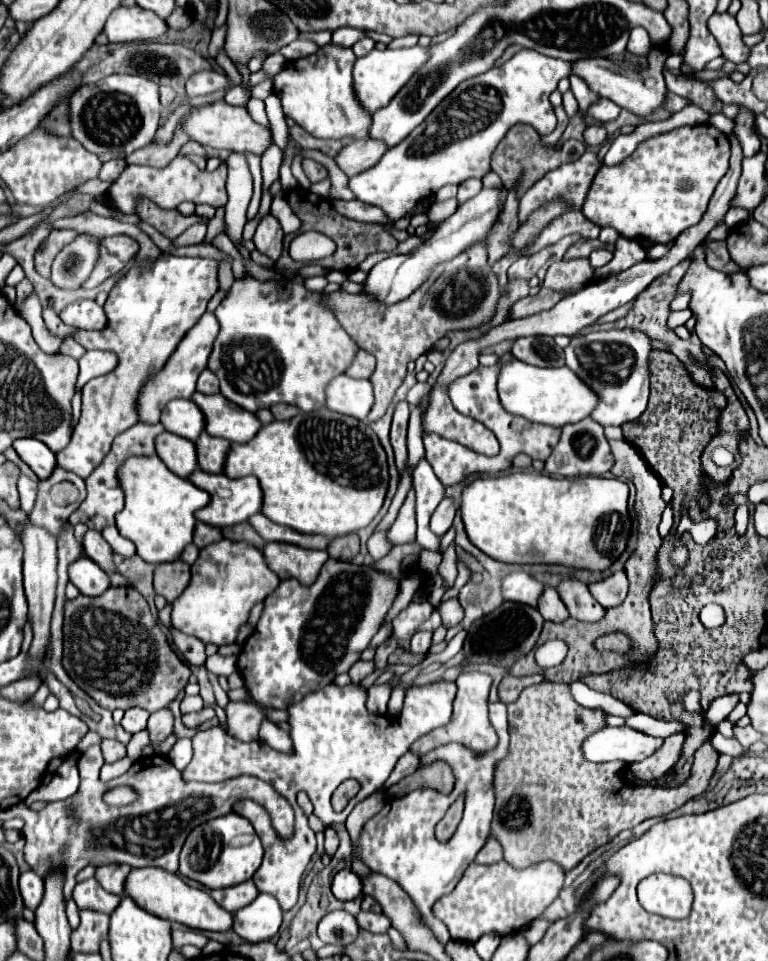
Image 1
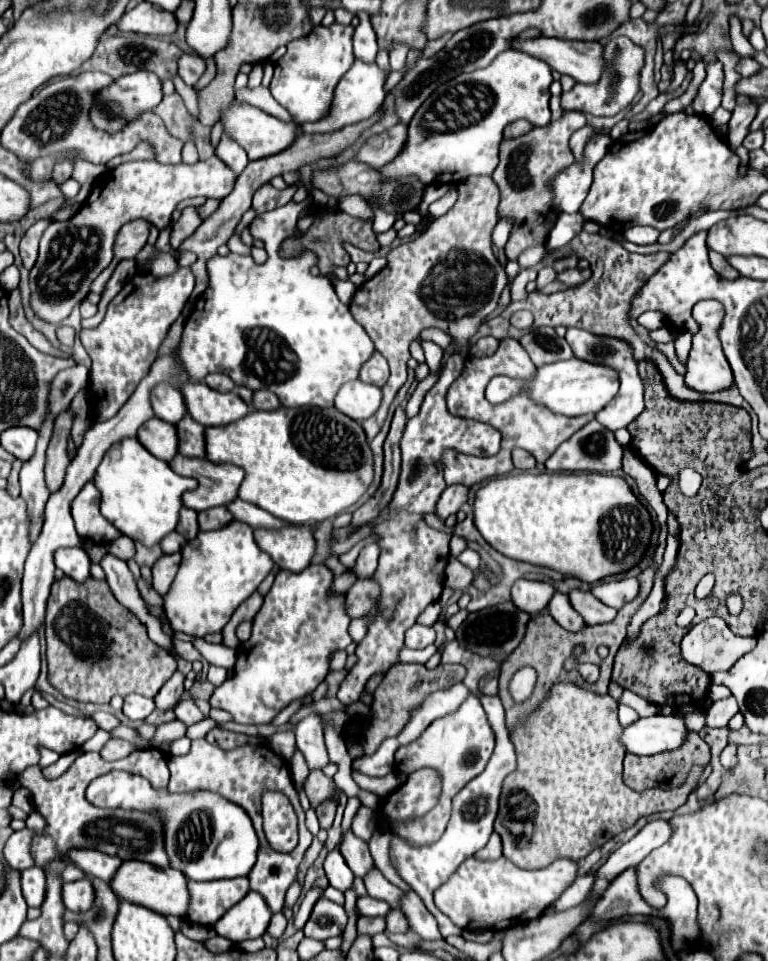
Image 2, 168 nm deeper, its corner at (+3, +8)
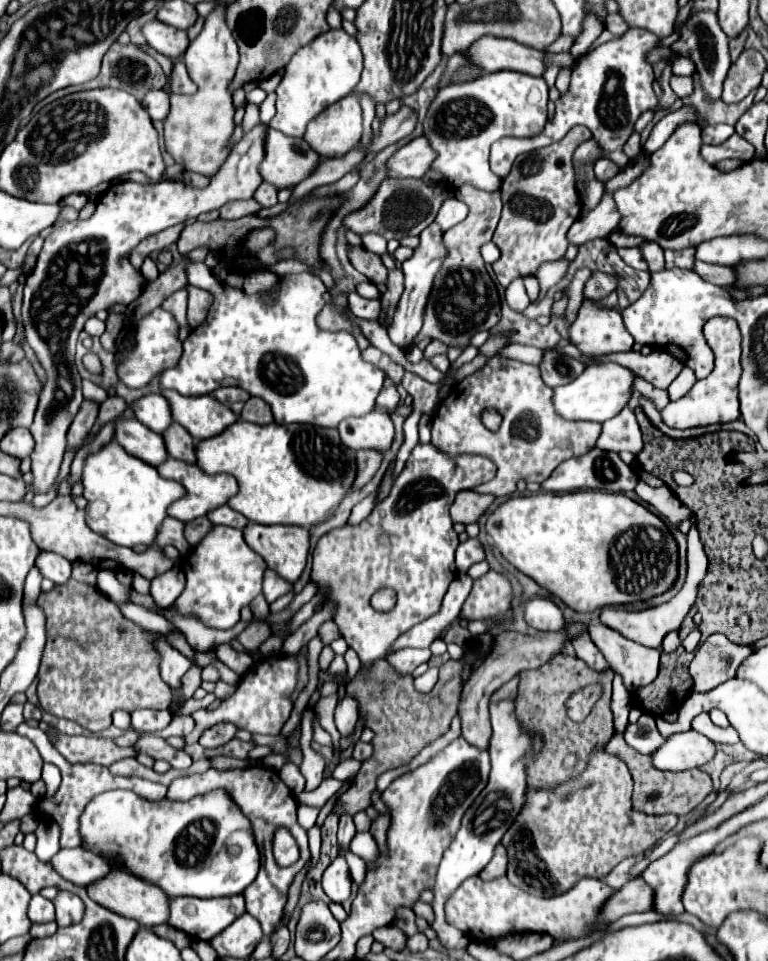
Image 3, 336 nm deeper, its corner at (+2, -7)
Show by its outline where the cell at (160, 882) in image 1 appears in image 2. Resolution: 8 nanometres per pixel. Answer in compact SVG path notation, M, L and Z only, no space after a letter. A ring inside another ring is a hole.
M127 860L119 866L115 880L111 880L111 888L119 898L135 902L139 906L147 906L149 910L159 912L163 916L169 916L169 914L179 916L179 918L187 916L187 904L191 900L187 892L187 878L183 876L183 872L175 868L155 868L153 864Z

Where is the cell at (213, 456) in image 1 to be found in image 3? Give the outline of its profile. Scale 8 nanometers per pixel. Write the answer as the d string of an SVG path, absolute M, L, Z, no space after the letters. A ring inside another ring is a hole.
M172 423L172 427L168 427L168 431L162 433L162 437L170 457L186 463L196 463L196 441L182 425Z

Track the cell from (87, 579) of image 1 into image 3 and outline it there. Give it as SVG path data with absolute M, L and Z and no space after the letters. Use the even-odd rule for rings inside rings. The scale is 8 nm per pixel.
M40 551L34 563L40 571L42 577L50 579L52 583L66 583L70 579L72 573L72 565L68 559L64 559L58 553L48 553L48 551Z

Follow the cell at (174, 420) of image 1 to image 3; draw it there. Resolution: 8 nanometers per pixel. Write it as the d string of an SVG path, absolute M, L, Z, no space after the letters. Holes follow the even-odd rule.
M160 393L140 397L140 399L132 401L130 407L134 411L134 417L142 425L152 429L154 433L164 433L168 429L168 425L172 423L172 413L170 413L168 401Z

